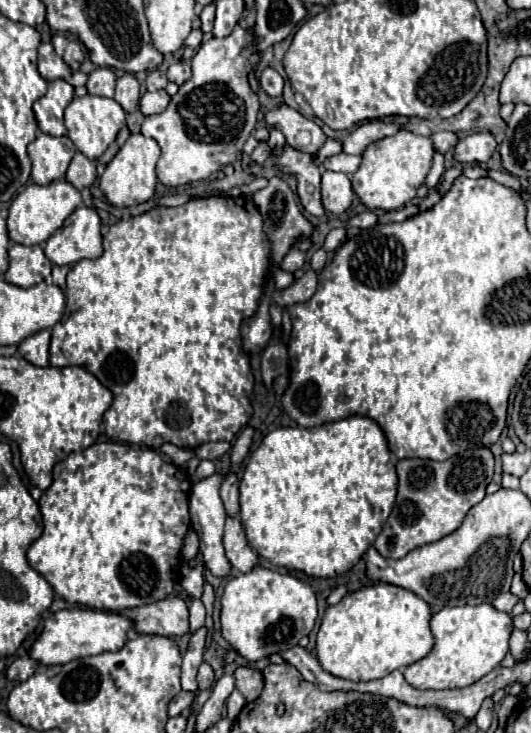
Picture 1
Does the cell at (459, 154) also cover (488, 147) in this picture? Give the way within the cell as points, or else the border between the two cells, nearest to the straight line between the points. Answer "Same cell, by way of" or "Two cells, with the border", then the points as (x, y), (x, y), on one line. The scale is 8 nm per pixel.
Same cell, by way of (481, 151)

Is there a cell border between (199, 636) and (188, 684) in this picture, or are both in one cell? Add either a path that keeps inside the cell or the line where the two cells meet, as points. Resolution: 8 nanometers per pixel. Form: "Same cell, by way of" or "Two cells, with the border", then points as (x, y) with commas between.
Same cell, by way of (187, 667)

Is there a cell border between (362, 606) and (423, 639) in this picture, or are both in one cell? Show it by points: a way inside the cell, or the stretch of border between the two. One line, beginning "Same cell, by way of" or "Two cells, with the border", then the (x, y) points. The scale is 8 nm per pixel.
Same cell, by way of (397, 622)

